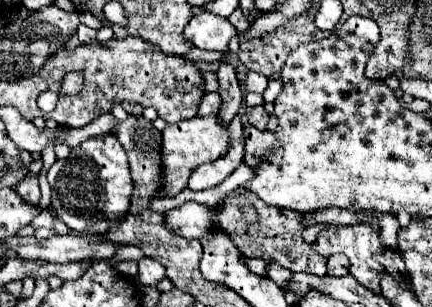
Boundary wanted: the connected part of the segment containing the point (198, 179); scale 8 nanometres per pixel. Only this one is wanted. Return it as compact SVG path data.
M236 115L232 119L230 131L232 131L232 139L234 139L232 149L228 151L228 155L224 159L216 159L216 163L202 163L202 167L196 167L196 171L192 171L190 181L188 181L188 187L192 191L202 191L202 189L210 189L210 187L220 185L242 163L242 155L244 155L242 133L244 133L244 127L242 127L240 115Z

